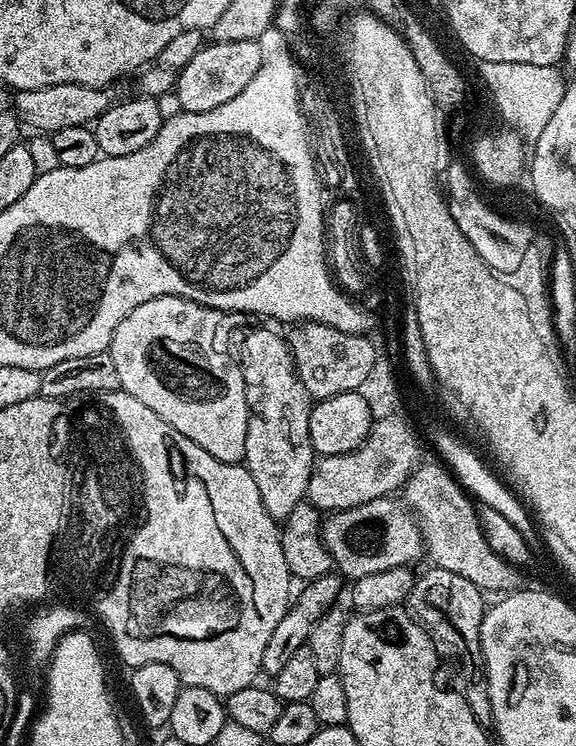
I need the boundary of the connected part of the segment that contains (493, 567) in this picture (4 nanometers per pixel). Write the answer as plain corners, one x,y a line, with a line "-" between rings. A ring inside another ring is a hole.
436,462
433,463
421,463
412,473
412,477
404,483
402,489
403,503
414,513
416,522
420,526
420,532
424,535
424,550
427,559
432,559
437,564
433,565
440,572
449,572
454,578
474,582
474,586
478,586
485,593
507,594
517,591
521,587
521,569
508,560
504,560
491,549
490,543
484,537
483,528
477,516
477,505
473,503
468,493
458,485
457,480
446,467

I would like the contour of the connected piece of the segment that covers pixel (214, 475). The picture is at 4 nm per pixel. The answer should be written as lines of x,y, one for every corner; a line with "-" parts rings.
123,390
91,392
85,396
66,396
63,400
57,400
56,416
52,416
52,424
48,424
48,440
64,440
62,452
56,458
56,462
60,462
62,472
64,472
64,483
63,503
60,504
60,515
56,521
56,531
52,533
52,539
49,540
48,552
45,552
44,591
40,594
40,601
63,602
65,605
79,606
81,609
87,610
97,617
100,615
104,619
105,626
108,627
109,634
112,635
112,644
116,647
116,652
120,655
121,662
128,664
127,667
129,669
140,668
150,662
162,662
166,666
170,666
174,670
174,674
178,674
181,685
190,688
205,688
221,698
226,698
230,694
234,694
234,690
253,687
255,680
252,679
255,676
259,677
261,675
262,653
266,651
266,642
270,638
270,634
274,634
274,626
278,626
278,622
282,622
282,618
288,612
288,605
290,603
288,580
290,581
290,573
286,566
286,558
282,554
280,528
277,521
272,520
266,514
266,506
262,506
262,494
258,494
258,486
254,486
254,478
249,474
243,463
227,464
210,454
206,454
206,450
202,450
202,446
190,442
190,438
186,438
186,434
178,434
178,430
174,430
174,426
162,422
162,418
158,418
158,414
154,414
154,410
150,410
150,406
142,406
142,402
138,402
138,398
134,398
129,392

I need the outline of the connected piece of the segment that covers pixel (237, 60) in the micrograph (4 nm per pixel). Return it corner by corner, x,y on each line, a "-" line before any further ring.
255,40
246,42
208,42
199,47
184,67
179,69
174,85
174,97
185,112
209,112
230,102
258,74
264,61
264,49

